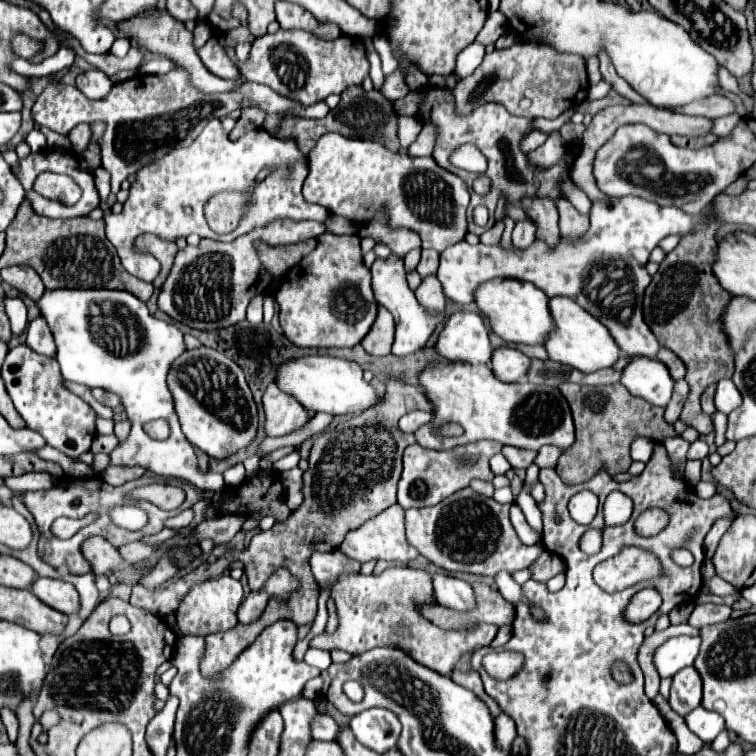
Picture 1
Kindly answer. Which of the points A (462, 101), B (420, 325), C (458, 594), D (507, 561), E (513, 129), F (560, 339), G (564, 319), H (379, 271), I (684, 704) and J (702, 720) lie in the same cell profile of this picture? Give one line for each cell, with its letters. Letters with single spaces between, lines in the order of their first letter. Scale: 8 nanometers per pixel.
A
B H
C
D
E
F G
I
J

